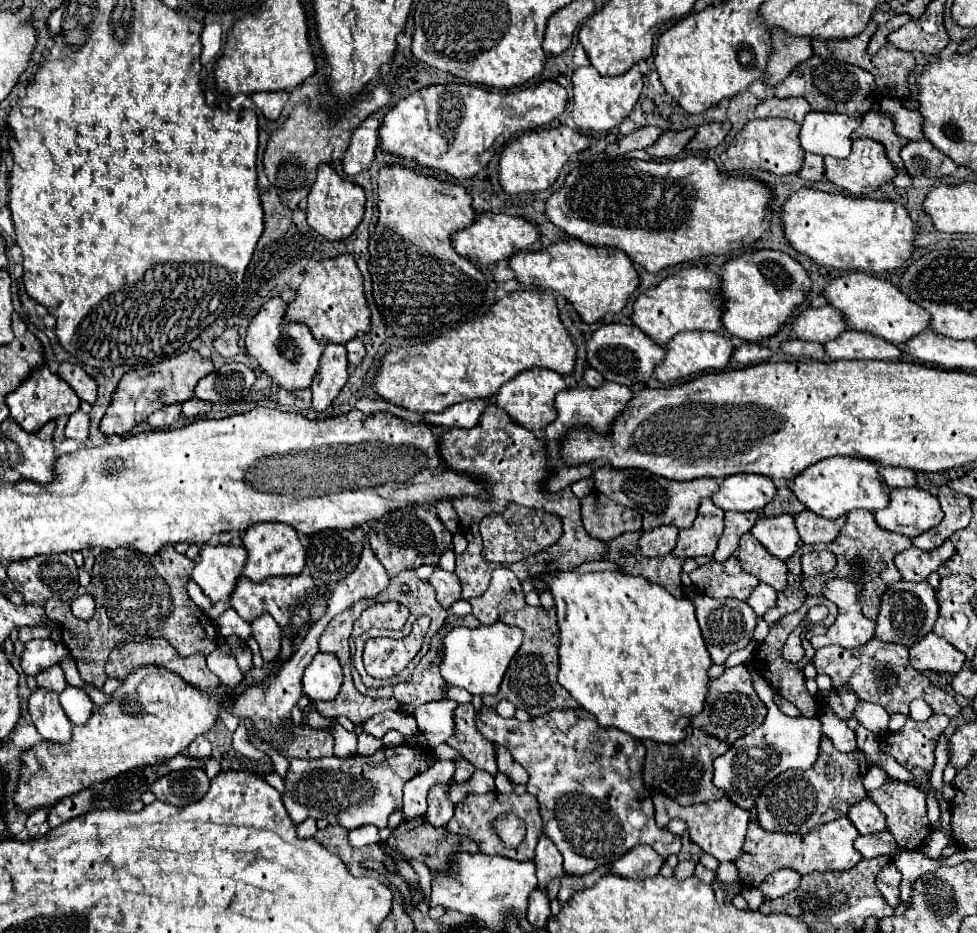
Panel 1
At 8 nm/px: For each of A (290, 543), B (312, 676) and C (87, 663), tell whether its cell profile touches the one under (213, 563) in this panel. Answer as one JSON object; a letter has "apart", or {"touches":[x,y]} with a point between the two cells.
{"A":{"touches":[246,559]},"B":"apart","C":{"touches":[192,569]}}

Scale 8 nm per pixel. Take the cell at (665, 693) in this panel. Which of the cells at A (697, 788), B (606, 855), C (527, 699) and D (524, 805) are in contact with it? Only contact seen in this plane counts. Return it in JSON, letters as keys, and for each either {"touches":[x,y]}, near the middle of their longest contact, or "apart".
{"A":{"touches":[668,743]},"B":{"touches":[609,726]},"C":{"touches":[558,670]},"D":"apart"}

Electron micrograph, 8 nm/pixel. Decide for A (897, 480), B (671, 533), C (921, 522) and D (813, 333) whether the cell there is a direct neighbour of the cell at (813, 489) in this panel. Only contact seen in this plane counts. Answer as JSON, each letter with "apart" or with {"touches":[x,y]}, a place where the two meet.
{"A":{"touches":[882,478]},"B":"apart","C":{"touches":[888,501]},"D":"apart"}

